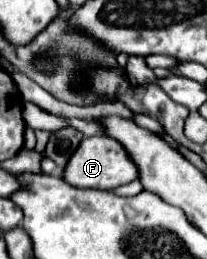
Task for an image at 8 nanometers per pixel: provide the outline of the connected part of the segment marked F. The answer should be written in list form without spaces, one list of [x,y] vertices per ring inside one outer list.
[[[105,135],[85,137],[63,169],[63,181],[79,189],[113,191],[125,183],[131,183],[133,179],[137,179],[137,169],[133,167],[129,155],[125,155],[125,149],[115,139],[107,139]]]

